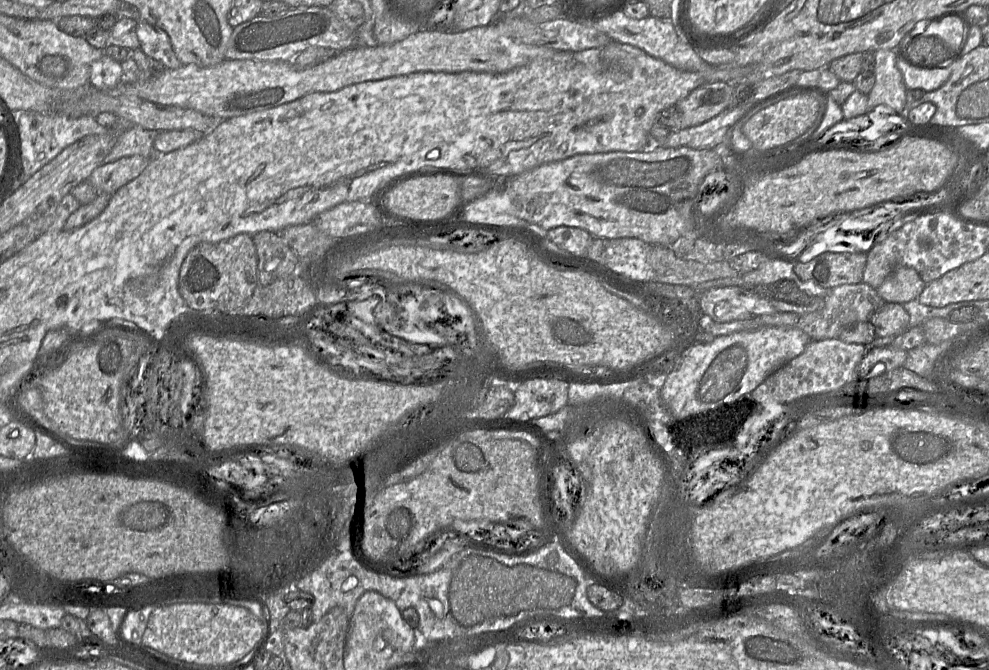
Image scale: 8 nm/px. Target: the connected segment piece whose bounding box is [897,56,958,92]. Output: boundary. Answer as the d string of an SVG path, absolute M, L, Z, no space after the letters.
M898 56L897 66L903 75L903 80L908 90L921 89L931 92L945 84L954 69L958 67L958 60L947 68L922 69Z

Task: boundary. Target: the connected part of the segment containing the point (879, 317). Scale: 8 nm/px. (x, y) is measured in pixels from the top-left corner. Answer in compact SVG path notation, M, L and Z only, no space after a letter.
M886 302L869 319L877 337L900 335L909 329L910 316L903 303Z

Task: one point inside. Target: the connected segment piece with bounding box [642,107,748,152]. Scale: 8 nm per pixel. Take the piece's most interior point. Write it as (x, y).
(706, 136)

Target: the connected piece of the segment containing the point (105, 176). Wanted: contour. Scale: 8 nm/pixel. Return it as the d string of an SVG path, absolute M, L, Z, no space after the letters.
M140 155L120 158L108 164L101 164L93 170L88 180L98 193L112 195L119 188L139 176L148 166L151 158Z

